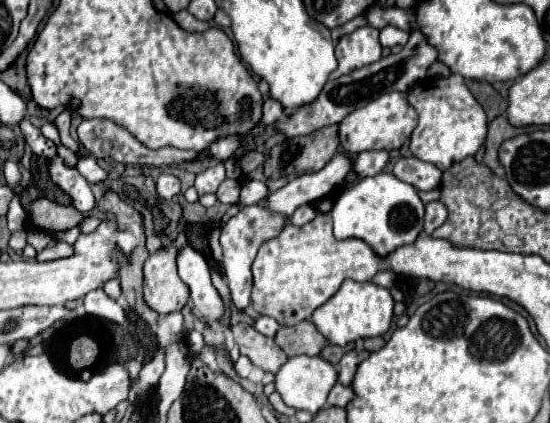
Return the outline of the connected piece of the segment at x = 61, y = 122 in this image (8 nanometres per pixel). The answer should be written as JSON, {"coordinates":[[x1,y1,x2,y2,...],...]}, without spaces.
{"coordinates":[[68,111,60,113,60,115,56,117,54,125,56,125,56,129,60,131,60,141,62,141,68,149,76,151,76,149,78,149,78,141,74,141,74,139,70,137,70,113,68,113]]}

